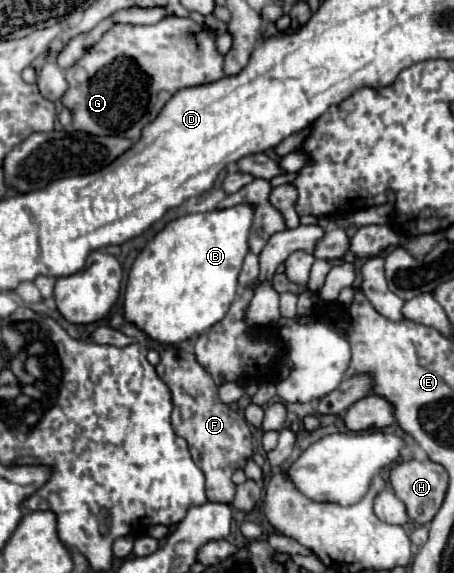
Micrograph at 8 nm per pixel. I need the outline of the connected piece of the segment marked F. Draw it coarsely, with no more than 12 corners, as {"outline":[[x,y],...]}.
{"outline":[[168,347],[156,371],[172,427],[230,503],[252,457],[246,419],[218,399],[194,353]]}

